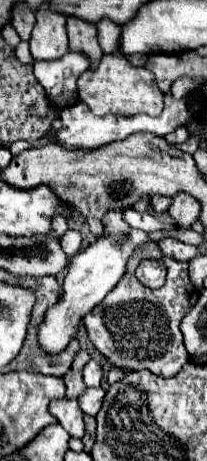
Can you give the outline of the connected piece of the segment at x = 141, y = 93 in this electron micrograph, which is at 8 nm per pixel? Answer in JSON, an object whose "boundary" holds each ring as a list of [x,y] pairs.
{"boundary":[[[120,52],[116,54],[104,54],[98,68],[86,70],[78,78],[78,96],[82,102],[90,106],[90,110],[98,116],[104,114],[148,114],[148,116],[160,116],[162,112],[162,92],[156,86],[154,74],[148,68],[138,68],[128,62],[128,58]]]}

